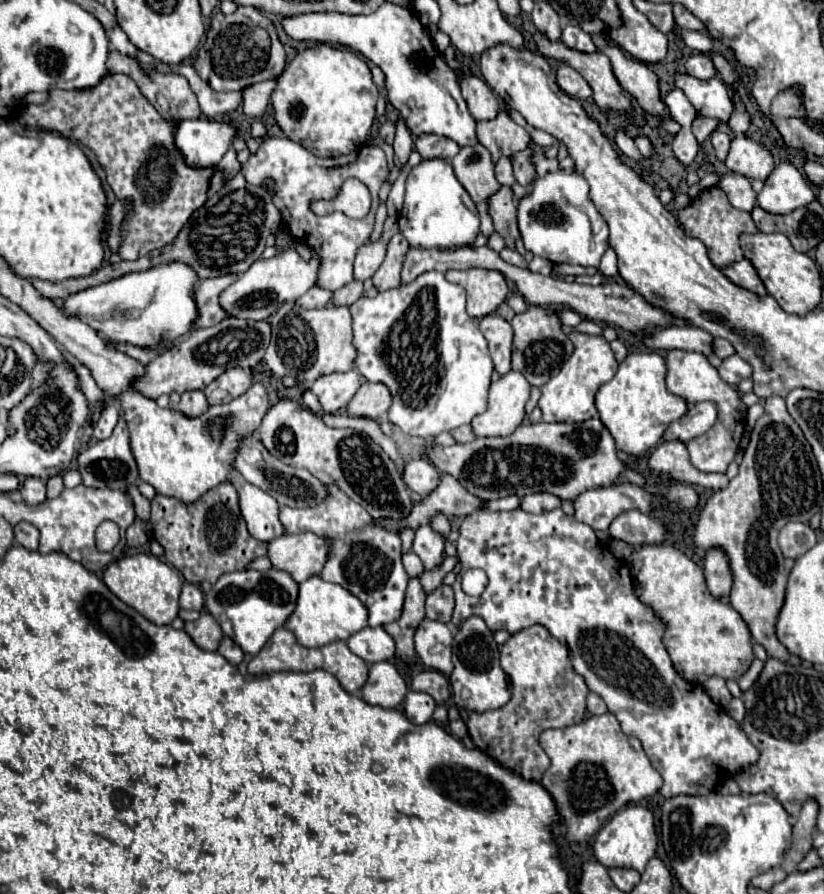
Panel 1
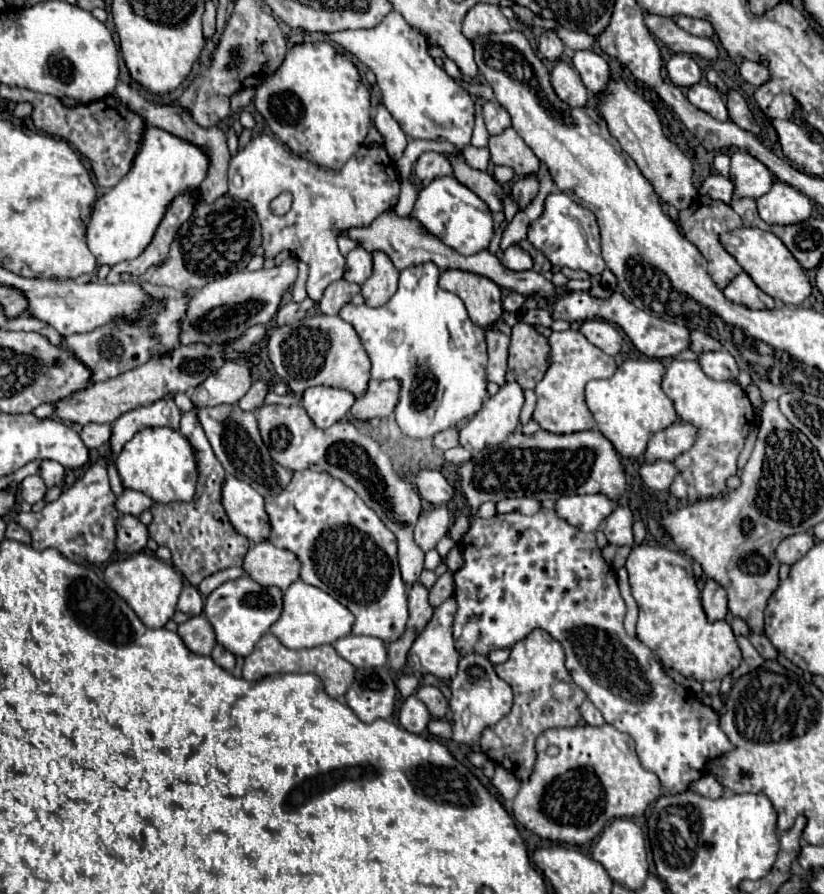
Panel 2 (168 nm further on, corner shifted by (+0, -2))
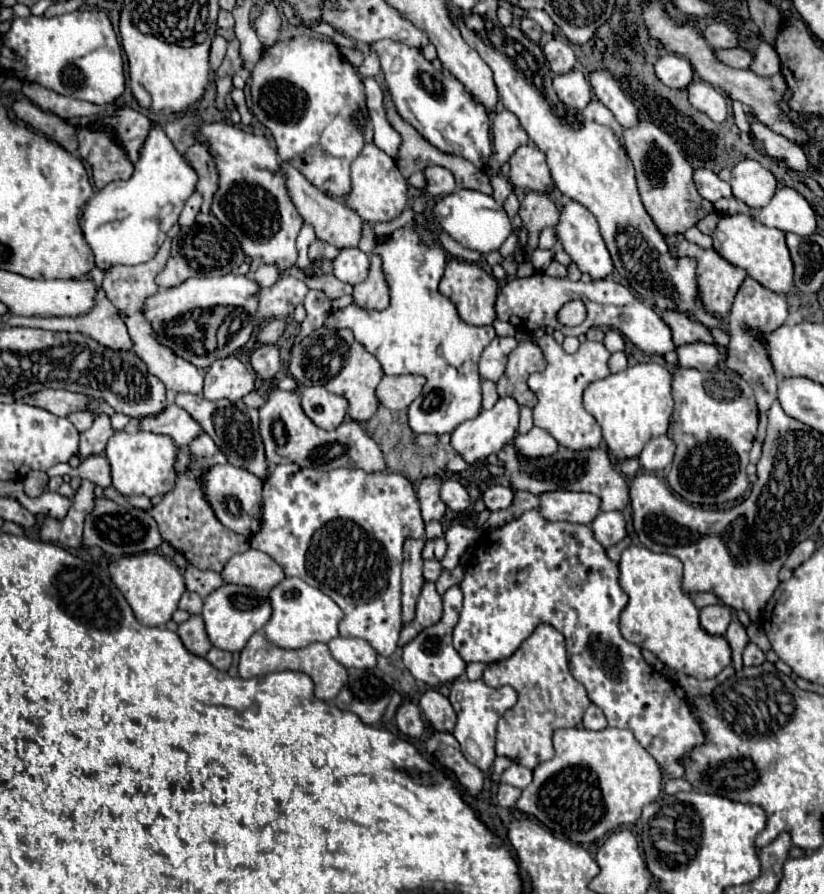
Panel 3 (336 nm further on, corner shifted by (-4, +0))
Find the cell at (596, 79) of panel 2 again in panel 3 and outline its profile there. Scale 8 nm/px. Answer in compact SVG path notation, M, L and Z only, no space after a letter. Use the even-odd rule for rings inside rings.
M598 68L598 70L590 72L590 84L592 84L592 90L598 96L598 100L606 108L612 110L612 114L622 124L622 128L634 126L634 122L638 122L636 106L630 102L630 98L626 96L620 82L612 76L610 70Z

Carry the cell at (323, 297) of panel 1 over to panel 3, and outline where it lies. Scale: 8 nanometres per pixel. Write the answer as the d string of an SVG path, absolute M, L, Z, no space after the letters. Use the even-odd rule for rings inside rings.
M272 320L264 330L256 334L256 340L262 344L276 344L282 338L286 326L288 326L286 320Z

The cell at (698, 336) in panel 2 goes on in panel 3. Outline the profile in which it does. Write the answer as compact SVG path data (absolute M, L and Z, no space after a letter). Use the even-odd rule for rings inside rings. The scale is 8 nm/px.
M662 314L662 318L672 328L672 338L674 338L674 344L678 348L686 346L686 344L696 344L696 342L714 344L710 330L698 322L692 322L688 316L684 316L684 314Z

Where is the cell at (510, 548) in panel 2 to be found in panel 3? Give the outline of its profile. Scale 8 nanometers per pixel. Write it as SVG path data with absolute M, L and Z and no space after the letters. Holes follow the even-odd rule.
M528 510L504 526L486 532L476 542L460 588L464 592L464 608L454 628L454 648L466 662L510 658L536 626L552 624L566 638L570 672L584 684L588 698L602 708L608 726L632 728L636 740L668 776L682 778L686 774L682 758L692 748L706 744L704 730L692 714L684 690L646 664L640 648L620 634L620 614L628 606L628 596L618 582L618 564L606 556L604 546L594 538L590 526L550 522L538 510Z

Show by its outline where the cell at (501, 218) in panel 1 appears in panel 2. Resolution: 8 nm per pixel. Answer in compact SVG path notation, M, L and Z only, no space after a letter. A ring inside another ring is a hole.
M446 154L446 158L450 160L452 170L454 170L454 178L456 178L460 184L464 184L464 186L470 188L474 194L478 194L478 196L488 204L488 208L490 208L492 212L500 212L500 210L502 210L500 198L504 196L504 190L502 190L502 186L494 180L492 174L470 168L470 166L464 162L464 156L462 156L462 154Z

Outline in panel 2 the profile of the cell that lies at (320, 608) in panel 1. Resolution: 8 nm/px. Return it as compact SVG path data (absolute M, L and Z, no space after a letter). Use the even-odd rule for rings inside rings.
M294 582L282 596L284 608L280 618L270 626L270 632L292 650L300 648L314 648L322 644L334 644L338 638L344 638L350 634L350 628L354 624L354 616L348 608L344 608L340 602L336 602L330 594L322 592L320 588L308 586L304 582Z

